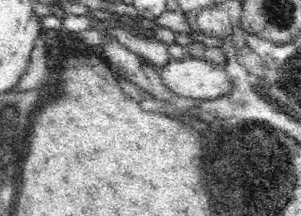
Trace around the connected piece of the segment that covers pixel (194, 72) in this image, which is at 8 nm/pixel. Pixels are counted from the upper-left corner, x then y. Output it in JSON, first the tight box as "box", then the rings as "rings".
{"box":[159,57,232,103],"rings":[[[191,57],[182,61],[172,58],[159,70],[162,83],[175,95],[200,99],[205,103],[232,89],[230,76],[214,62]]]}

